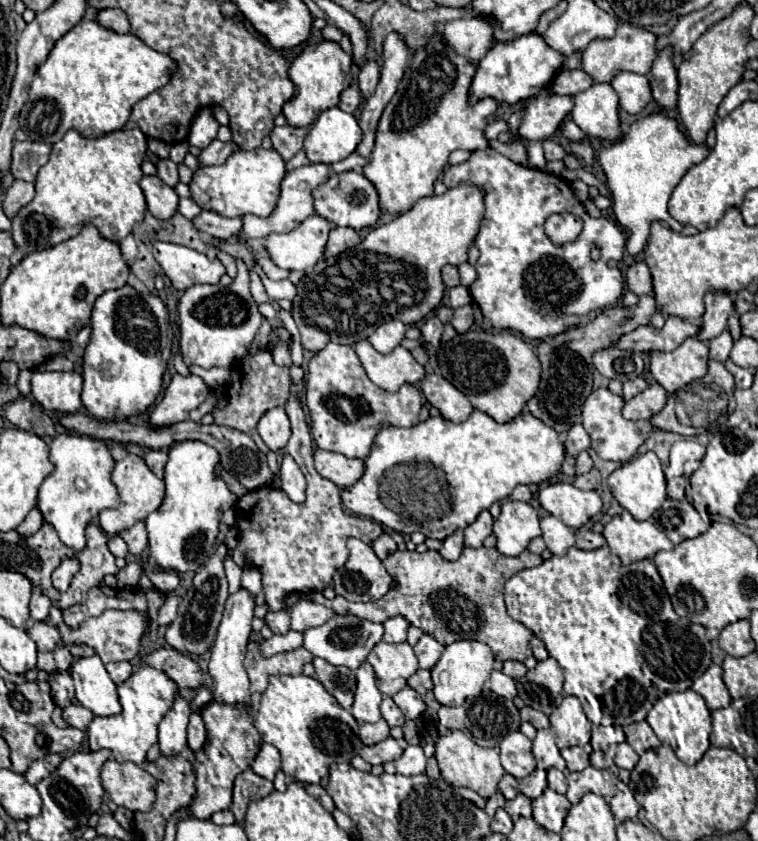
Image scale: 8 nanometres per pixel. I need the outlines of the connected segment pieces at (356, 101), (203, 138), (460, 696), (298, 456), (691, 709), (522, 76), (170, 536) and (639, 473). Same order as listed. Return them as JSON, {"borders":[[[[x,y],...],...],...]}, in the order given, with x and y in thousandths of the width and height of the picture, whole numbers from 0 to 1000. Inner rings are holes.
{"borders":[[[[462,102],[451,109],[451,117],[449,117],[449,128],[454,128],[454,133],[470,133],[478,124],[478,112],[470,102]]],[[[266,128],[256,145],[253,145],[253,155],[251,155],[251,162],[248,162],[248,169],[253,174],[261,174],[261,176],[272,176],[285,162],[288,162],[288,145],[282,143],[277,128]]],[[[604,761],[588,768],[583,782],[578,790],[570,794],[570,809],[573,809],[573,828],[580,837],[596,839],[596,837],[609,837],[615,830],[631,828],[646,806],[652,790],[649,773],[641,766],[633,766],[628,761]]],[[[391,433],[383,435],[385,457],[375,488],[380,490],[380,497],[385,502],[385,518],[377,528],[377,537],[391,547],[391,552],[404,566],[406,573],[404,597],[385,599],[385,595],[380,595],[380,590],[372,583],[361,583],[354,578],[327,585],[311,599],[317,647],[306,656],[306,663],[314,673],[335,673],[346,680],[346,697],[354,723],[359,728],[372,725],[372,713],[385,704],[406,706],[414,702],[427,702],[430,694],[435,694],[441,680],[456,668],[459,640],[491,644],[496,637],[504,635],[504,625],[499,621],[459,609],[449,595],[446,578],[438,576],[435,571],[427,571],[414,556],[412,518],[404,504],[404,490],[398,485],[401,480],[396,473],[401,468],[401,447],[404,445],[398,435]],[[317,606],[319,606],[319,618],[325,621],[317,621]]],[[[916,820],[879,825],[860,839],[860,844],[852,851],[852,859],[860,863],[863,873],[871,878],[871,882],[887,887],[892,899],[908,911],[918,908],[929,899],[929,894],[937,889],[937,868],[939,868],[937,844],[929,835],[929,830]]],[[[702,38],[673,50],[654,50],[644,64],[631,74],[628,90],[620,105],[620,121],[633,117],[652,117],[657,121],[681,124],[686,119],[697,119],[707,114],[707,105],[720,105],[726,95],[744,81],[747,67],[731,57],[726,57],[718,43]]],[[[240,523],[230,526],[222,537],[222,549],[216,556],[216,573],[219,573],[219,592],[214,602],[193,616],[193,628],[195,628],[195,642],[198,642],[198,668],[206,675],[216,678],[232,678],[232,680],[248,680],[248,678],[261,678],[274,661],[282,656],[282,644],[288,637],[288,625],[290,625],[290,614],[296,606],[306,604],[311,599],[311,590],[301,583],[296,568],[285,564],[285,554],[290,552],[288,537],[264,526],[264,523]]],[[[863,537],[844,540],[839,545],[834,545],[831,549],[826,549],[823,554],[818,554],[815,559],[810,559],[802,566],[802,578],[805,578],[807,587],[810,587],[810,592],[818,597],[818,602],[826,604],[836,614],[836,618],[860,616],[860,611],[873,602],[873,597],[883,592],[876,561],[873,561],[873,552],[871,552],[871,547],[868,547],[868,542]]]]}

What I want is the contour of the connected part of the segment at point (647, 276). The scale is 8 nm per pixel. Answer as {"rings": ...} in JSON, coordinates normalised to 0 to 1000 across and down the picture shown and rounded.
{"rings":[[[839,312],[828,319],[826,323],[826,340],[834,345],[839,352],[863,352],[863,340],[860,340],[860,326],[850,312]]]}

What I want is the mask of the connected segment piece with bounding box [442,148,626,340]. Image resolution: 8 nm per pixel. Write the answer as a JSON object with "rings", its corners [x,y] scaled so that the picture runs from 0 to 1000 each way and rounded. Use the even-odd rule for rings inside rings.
{"rings":[[[639,176],[625,178],[617,193],[586,202],[583,216],[588,224],[615,216],[639,228],[641,250],[625,283],[633,297],[628,312],[631,331],[620,338],[620,352],[639,373],[633,390],[681,392],[699,404],[718,404],[760,388],[778,369],[810,364],[821,352],[823,328],[818,321],[805,321],[802,309],[821,307],[826,283],[799,259],[778,259],[749,214],[686,197],[654,178]],[[734,252],[755,252],[770,262],[770,273],[760,288],[731,293],[723,285],[718,264]],[[784,290],[797,297],[789,309],[778,304]]]}

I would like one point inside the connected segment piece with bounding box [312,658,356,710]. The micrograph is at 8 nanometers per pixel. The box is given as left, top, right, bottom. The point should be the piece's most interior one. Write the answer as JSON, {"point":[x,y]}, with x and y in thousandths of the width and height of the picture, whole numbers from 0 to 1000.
{"point":[449,810]}

